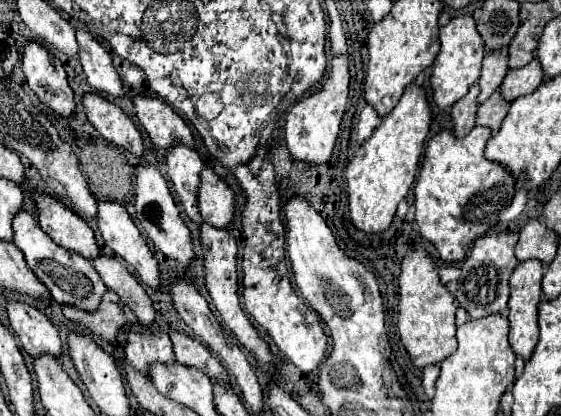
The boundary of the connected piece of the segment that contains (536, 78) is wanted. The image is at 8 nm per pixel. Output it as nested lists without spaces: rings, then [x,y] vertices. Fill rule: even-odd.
[[[534,58],[532,62],[528,62],[522,68],[514,68],[508,70],[504,82],[500,84],[502,96],[508,100],[516,100],[518,96],[530,94],[532,90],[536,90],[544,80],[544,70],[538,62],[538,58]]]

